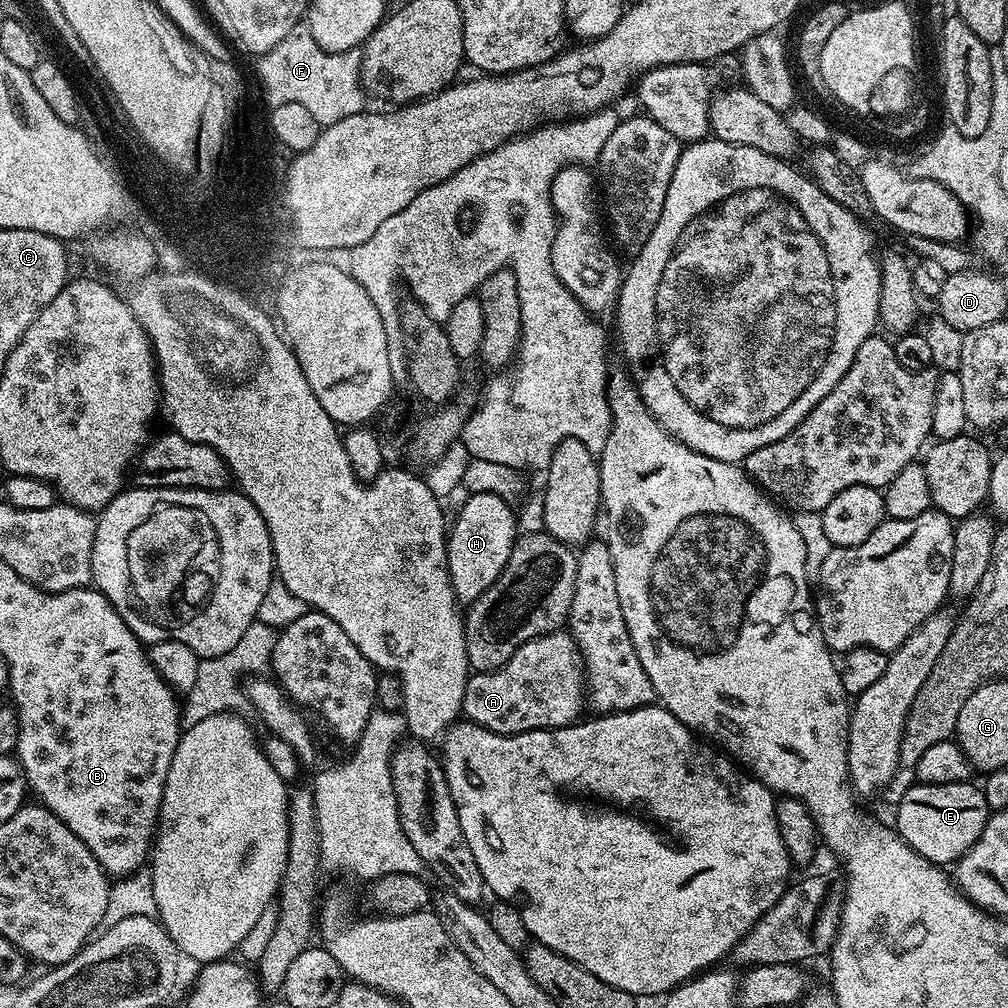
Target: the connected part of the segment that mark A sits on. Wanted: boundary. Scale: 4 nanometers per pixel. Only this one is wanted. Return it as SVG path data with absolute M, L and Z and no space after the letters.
M567 630L551 632L518 646L518 650L510 654L507 662L492 672L473 671L468 677L462 698L462 712L467 719L503 736L513 736L543 728L565 728L566 725L577 723L581 719L580 711L583 708L586 708L584 666L576 639Z

